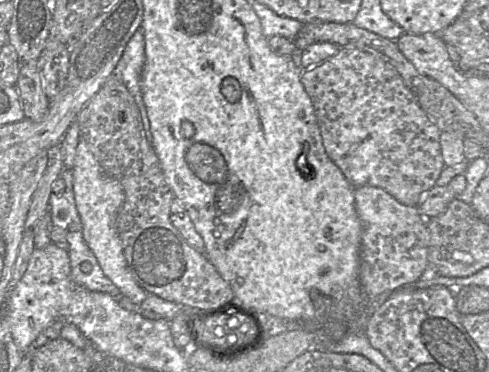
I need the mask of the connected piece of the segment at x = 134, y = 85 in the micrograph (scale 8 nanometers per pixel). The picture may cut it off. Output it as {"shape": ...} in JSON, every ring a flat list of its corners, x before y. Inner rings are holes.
{"shape":[[140,26,127,43,122,57,113,71,113,75,126,86,133,96,139,111,143,115,147,115,141,88,141,76,145,63,144,49,144,31]]}

